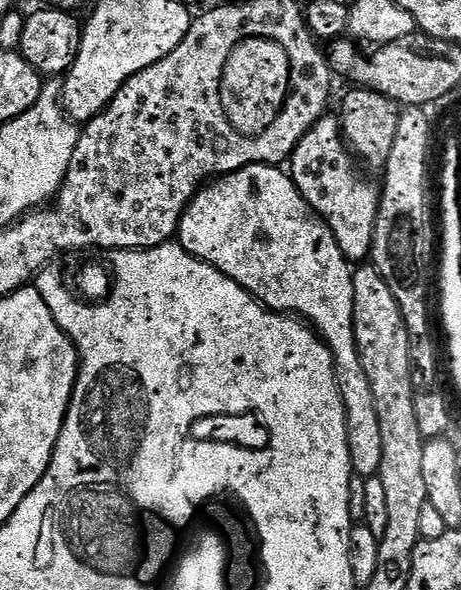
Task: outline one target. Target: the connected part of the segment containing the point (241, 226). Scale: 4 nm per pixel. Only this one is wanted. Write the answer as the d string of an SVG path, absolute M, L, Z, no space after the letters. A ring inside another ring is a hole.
M252 164L238 172L228 172L225 176L216 177L187 206L181 219L179 243L196 260L227 274L228 280L239 282L240 288L247 290L249 295L256 296L257 301L264 304L270 312L296 314L320 335L331 350L333 364L337 368L337 385L341 388L341 397L345 403L347 438L354 473L361 478L376 477L383 462L383 433L379 430L379 410L375 408L375 394L371 392L371 382L367 380L363 362L359 362L359 350L355 342L354 269L343 250L339 250L339 242L335 242L335 234L329 228L329 223L305 201L303 194L299 194L288 171L271 164Z

